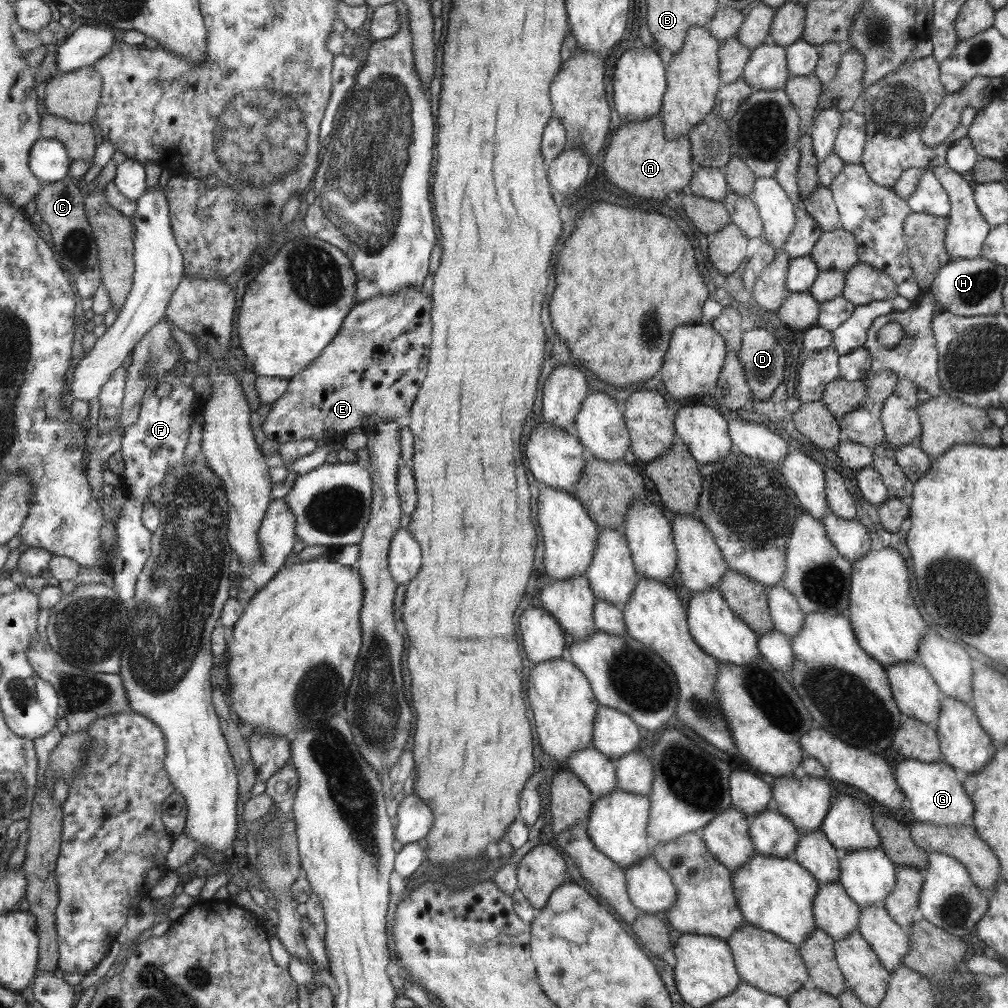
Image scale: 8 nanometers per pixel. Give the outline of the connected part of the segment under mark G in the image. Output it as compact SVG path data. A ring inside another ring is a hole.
M903 759L895 766L893 774L896 775L897 786L909 802L909 810L915 821L931 825L963 825L971 816L972 799L968 797L967 792L963 792L953 769L942 760L924 763L917 759Z

